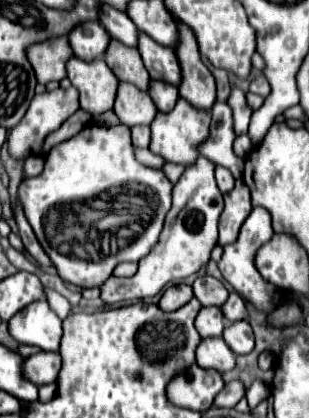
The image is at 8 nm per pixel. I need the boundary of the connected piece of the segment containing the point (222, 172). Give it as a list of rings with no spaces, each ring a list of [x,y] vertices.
[[[216,165],[216,181],[218,181],[218,189],[222,193],[228,193],[228,189],[232,189],[232,185],[234,185],[232,173],[222,165]]]

